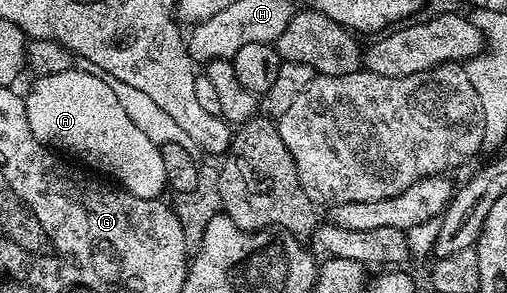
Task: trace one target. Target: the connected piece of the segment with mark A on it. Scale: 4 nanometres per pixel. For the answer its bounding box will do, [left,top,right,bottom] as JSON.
[24,69,168,198]

